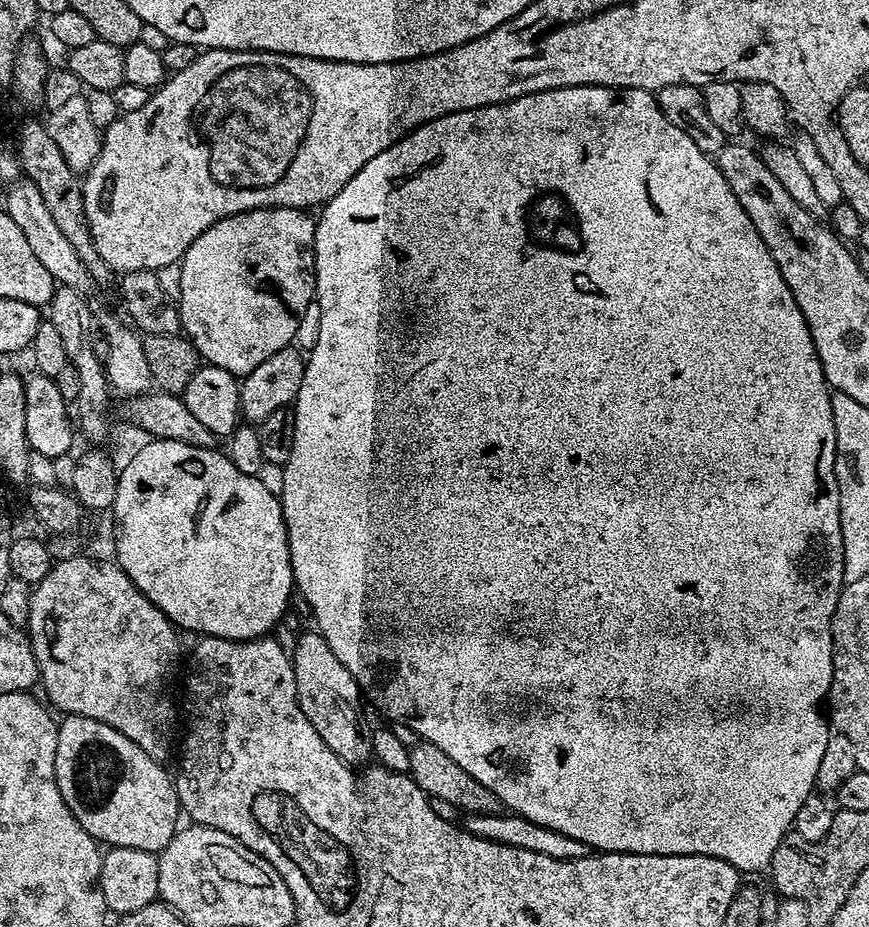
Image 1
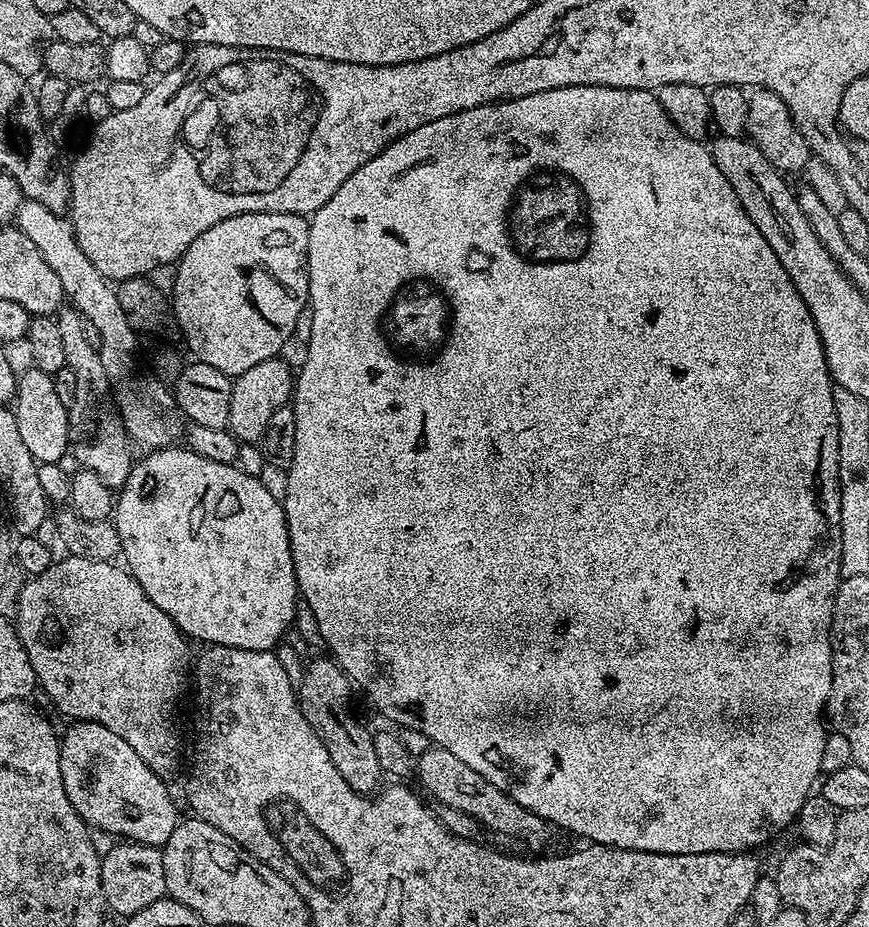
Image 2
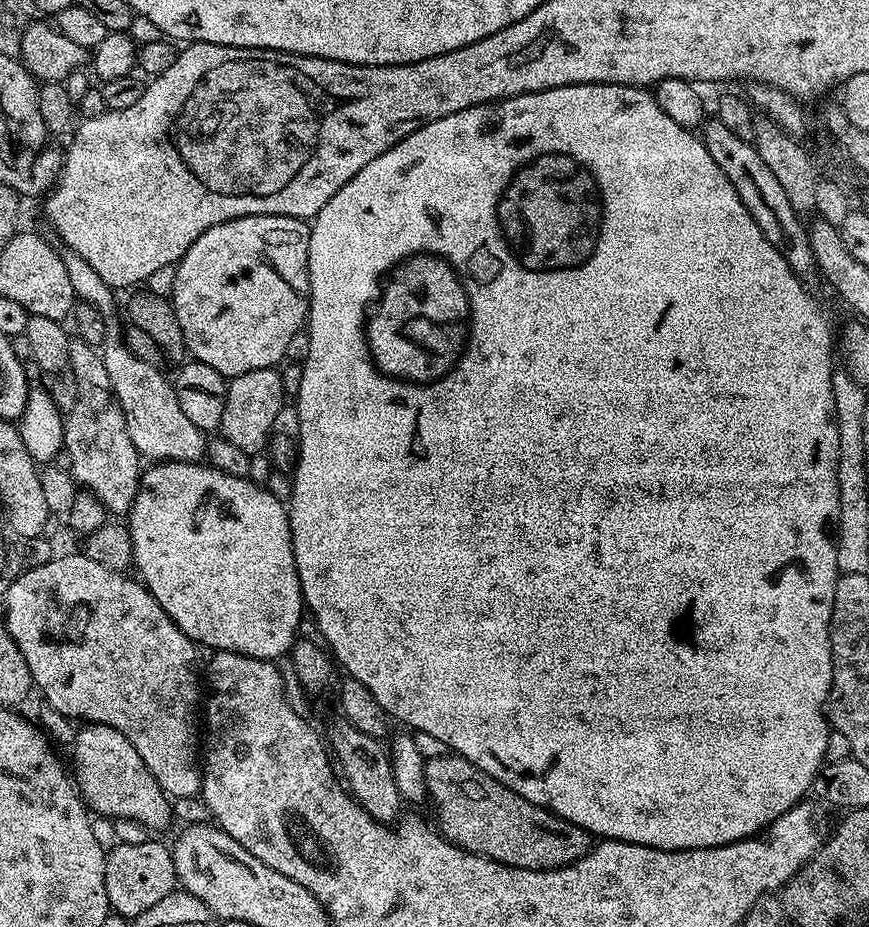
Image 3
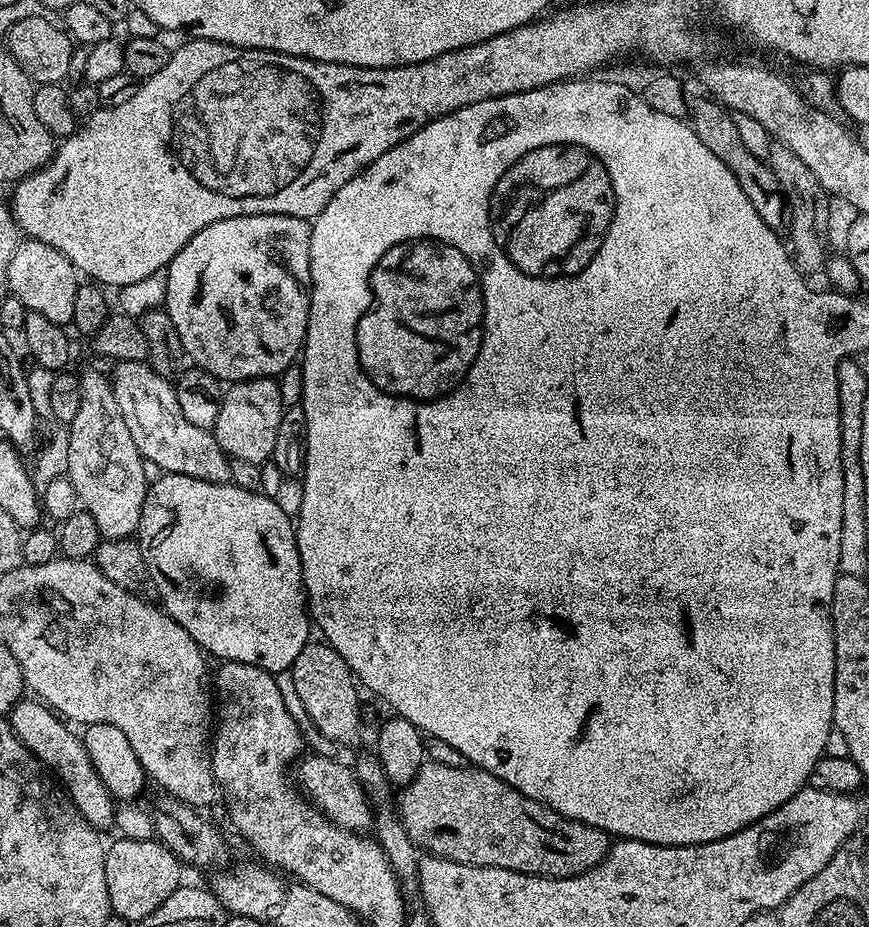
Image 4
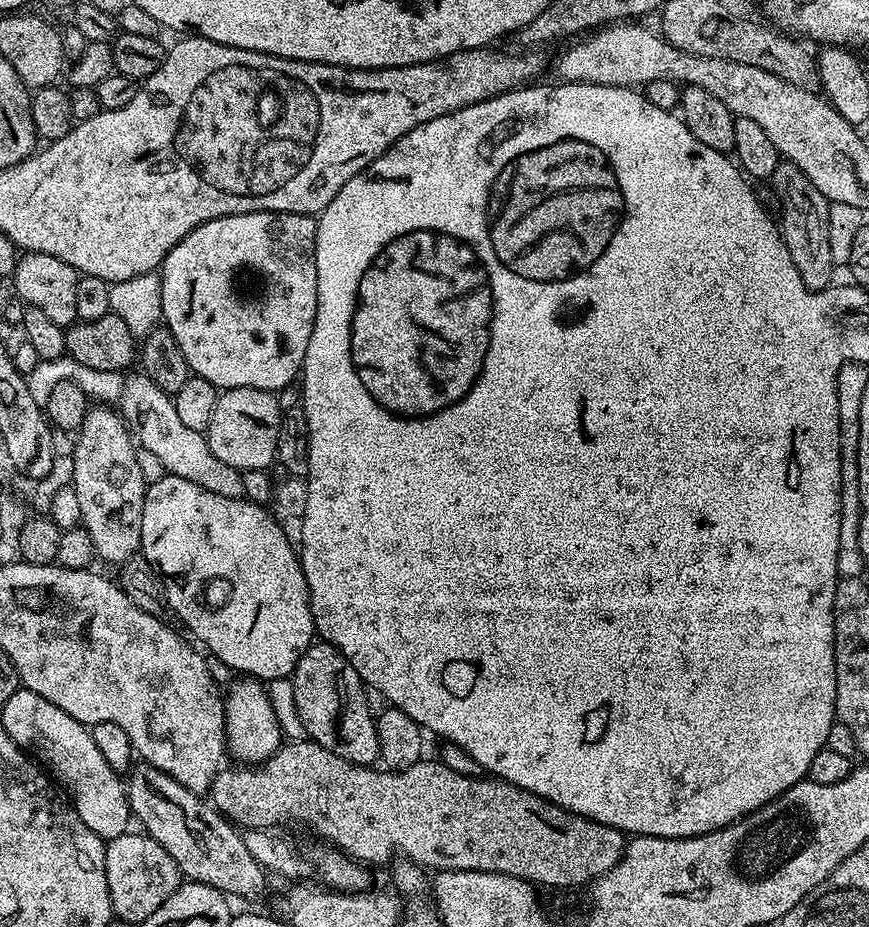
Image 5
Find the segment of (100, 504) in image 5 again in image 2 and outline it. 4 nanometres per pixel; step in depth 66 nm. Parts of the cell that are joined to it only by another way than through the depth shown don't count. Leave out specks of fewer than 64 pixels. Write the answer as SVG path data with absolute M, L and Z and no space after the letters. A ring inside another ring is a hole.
M71 306L61 307L55 313L58 331L65 346L66 366L74 370L74 402L67 405L70 451L77 456L80 468L89 468L106 486L113 490L123 488L134 463L133 445L120 418L120 409L112 396L112 387L102 367L99 347L88 341L90 328L80 312ZM129 444L129 445L128 445ZM132 447L132 448L131 448Z

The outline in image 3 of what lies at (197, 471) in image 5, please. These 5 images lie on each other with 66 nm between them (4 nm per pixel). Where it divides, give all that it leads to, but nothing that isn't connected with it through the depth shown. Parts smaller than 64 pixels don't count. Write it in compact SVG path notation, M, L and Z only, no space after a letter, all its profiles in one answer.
M109 323L106 328L106 335L102 345L102 355L106 366L106 375L110 377L110 386L114 386L114 394L122 406L122 414L126 418L126 430L130 430L130 442L138 449L141 457L152 462L163 462L165 460L181 460L195 464L203 461L206 456L206 436L200 431L186 414L182 414L182 406L178 406L176 389L173 381L168 380L159 372L160 368L155 364L147 364L140 361L127 348L122 339L121 325Z

